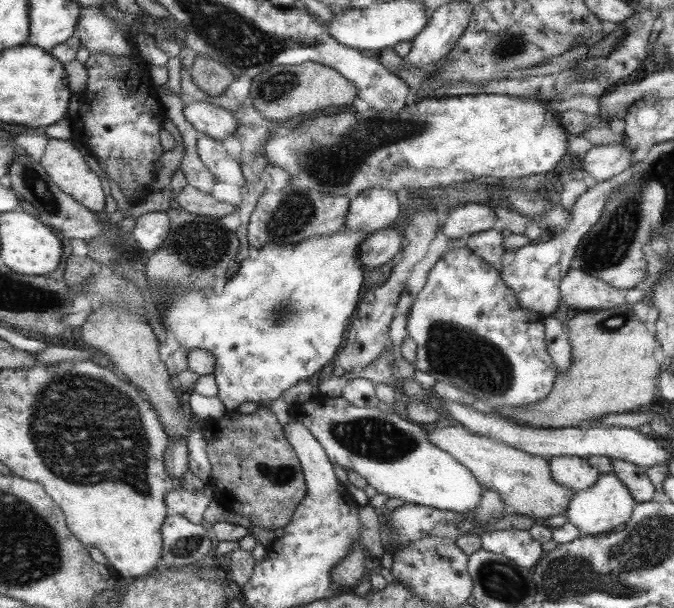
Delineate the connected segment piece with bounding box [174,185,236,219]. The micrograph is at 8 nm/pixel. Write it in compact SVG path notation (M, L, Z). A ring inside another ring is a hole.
M186 185L183 190L174 196L181 208L186 212L213 216L221 219L235 211L236 207L232 204L216 200L212 194L203 193L192 185Z

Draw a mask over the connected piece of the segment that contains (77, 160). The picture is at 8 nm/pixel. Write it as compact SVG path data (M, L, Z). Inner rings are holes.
M54 138L48 140L41 164L62 192L69 194L95 214L98 214L98 210L105 210L106 194L104 194L105 190L102 190L102 180L96 172L92 172L92 168L86 164L80 150L72 146L72 142L54 140Z

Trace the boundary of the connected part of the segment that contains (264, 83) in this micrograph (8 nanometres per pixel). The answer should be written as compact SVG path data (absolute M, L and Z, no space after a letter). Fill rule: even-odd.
M308 62L300 65L275 66L262 72L252 80L249 98L266 120L272 122L286 122L296 115L324 110L330 106L348 109L354 102L359 88L352 81L340 75L336 69L317 62Z

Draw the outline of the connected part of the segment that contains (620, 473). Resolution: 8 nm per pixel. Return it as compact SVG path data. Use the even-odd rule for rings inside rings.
M618 459L612 460L612 464L615 476L627 486L628 490L631 490L632 496L637 501L644 503L655 499L655 488L647 476L646 467Z

